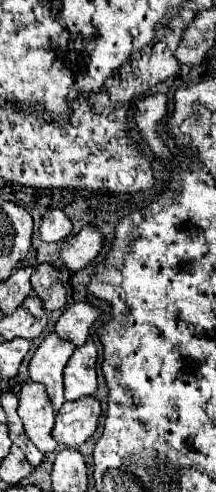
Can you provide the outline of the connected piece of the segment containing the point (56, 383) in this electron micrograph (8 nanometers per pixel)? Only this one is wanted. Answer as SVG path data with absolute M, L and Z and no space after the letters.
M48 334L42 340L42 344L36 348L28 366L30 380L44 384L46 394L56 412L64 404L62 374L72 352L74 352L74 346L70 346L70 342L62 342L62 338L58 338L56 334Z

